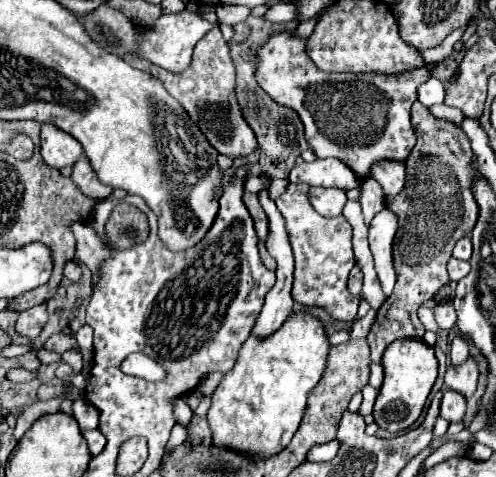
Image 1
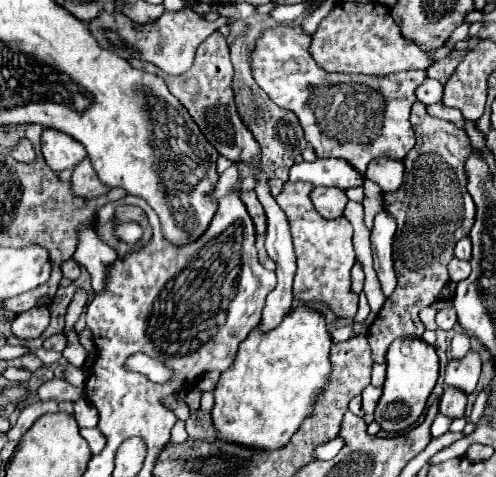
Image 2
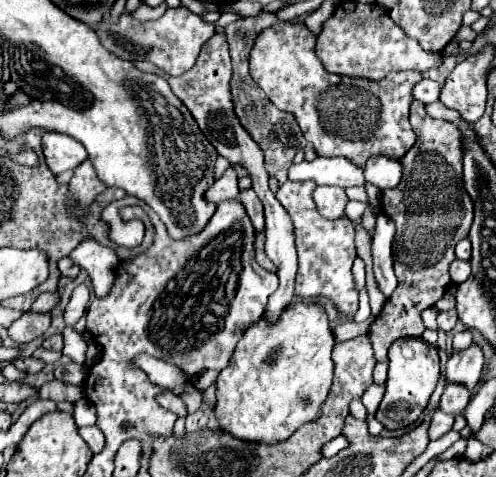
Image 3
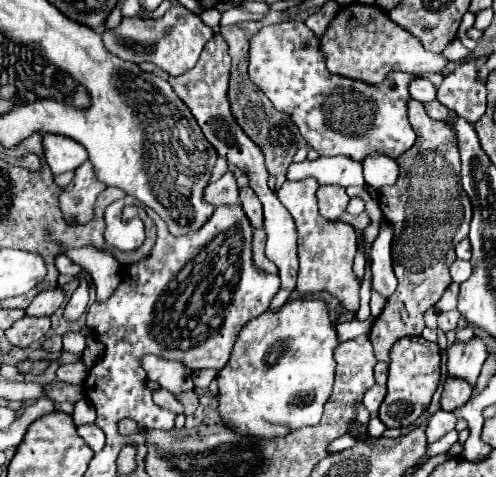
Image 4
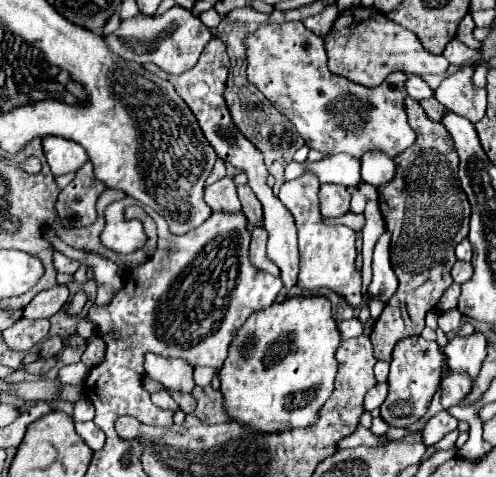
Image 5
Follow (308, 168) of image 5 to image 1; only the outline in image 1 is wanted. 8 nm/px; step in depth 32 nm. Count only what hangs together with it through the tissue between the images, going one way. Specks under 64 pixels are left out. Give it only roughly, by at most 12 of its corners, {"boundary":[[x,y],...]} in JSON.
{"boundary":[[340,160],[296,164],[292,184],[352,190],[362,182]]}

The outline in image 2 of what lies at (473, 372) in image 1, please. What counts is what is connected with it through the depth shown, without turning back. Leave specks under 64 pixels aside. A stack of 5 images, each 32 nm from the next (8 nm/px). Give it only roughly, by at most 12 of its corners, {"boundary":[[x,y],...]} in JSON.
{"boundary":[[468,352],[464,360],[450,360],[444,382],[464,394],[476,390],[480,356]]}

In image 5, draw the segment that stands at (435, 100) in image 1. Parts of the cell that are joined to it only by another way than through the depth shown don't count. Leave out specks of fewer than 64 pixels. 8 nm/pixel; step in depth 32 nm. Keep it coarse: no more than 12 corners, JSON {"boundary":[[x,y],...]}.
{"boundary":[[410,76],[406,90],[418,102],[434,98],[420,76]]}

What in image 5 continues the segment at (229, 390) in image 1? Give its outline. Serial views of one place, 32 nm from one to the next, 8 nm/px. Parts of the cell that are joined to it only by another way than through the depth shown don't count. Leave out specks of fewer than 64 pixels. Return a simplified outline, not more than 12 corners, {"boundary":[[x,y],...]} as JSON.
{"boundary":[[324,296],[256,312],[218,372],[226,416],[316,424],[340,332]]}

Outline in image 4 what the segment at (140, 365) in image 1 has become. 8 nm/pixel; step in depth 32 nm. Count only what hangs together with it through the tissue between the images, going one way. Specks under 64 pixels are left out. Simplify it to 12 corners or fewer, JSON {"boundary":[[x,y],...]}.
{"boundary":[[146,354],[142,368],[148,380],[172,394],[194,388],[182,364]]}

